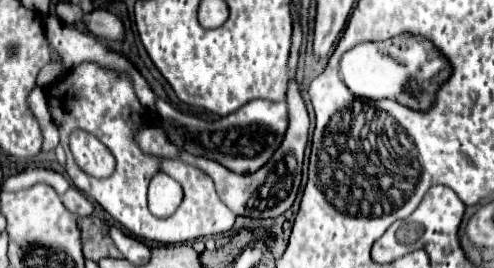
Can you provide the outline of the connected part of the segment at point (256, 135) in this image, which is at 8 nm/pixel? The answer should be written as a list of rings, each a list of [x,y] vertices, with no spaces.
[[[156,97],[156,111],[160,117],[162,129],[166,131],[168,139],[176,147],[180,147],[196,157],[214,159],[234,173],[258,171],[278,149],[280,141],[284,139],[286,127],[288,127],[288,111],[286,111],[284,101],[274,103],[274,101],[266,101],[266,99],[254,99],[254,101],[246,103],[244,107],[236,109],[234,113],[230,113],[222,119],[216,119],[216,121],[204,121],[204,119],[180,113],[178,109],[168,105],[160,97]]]

